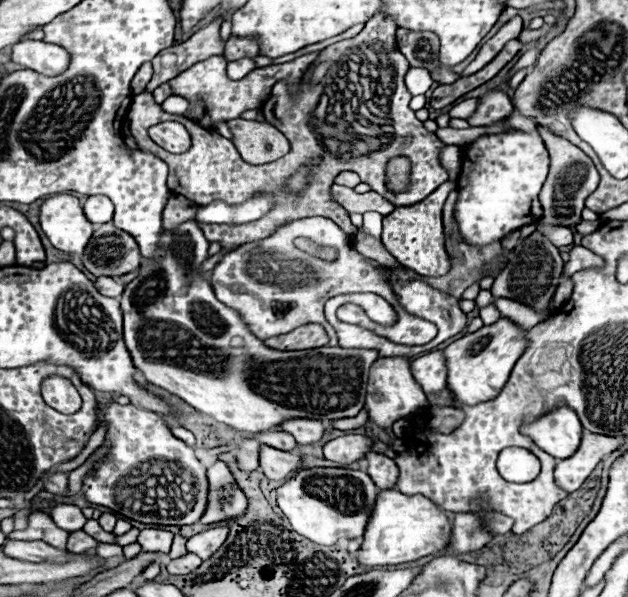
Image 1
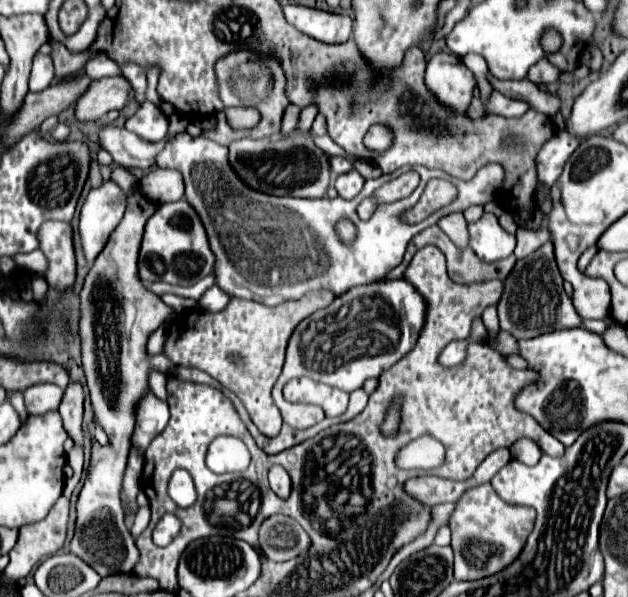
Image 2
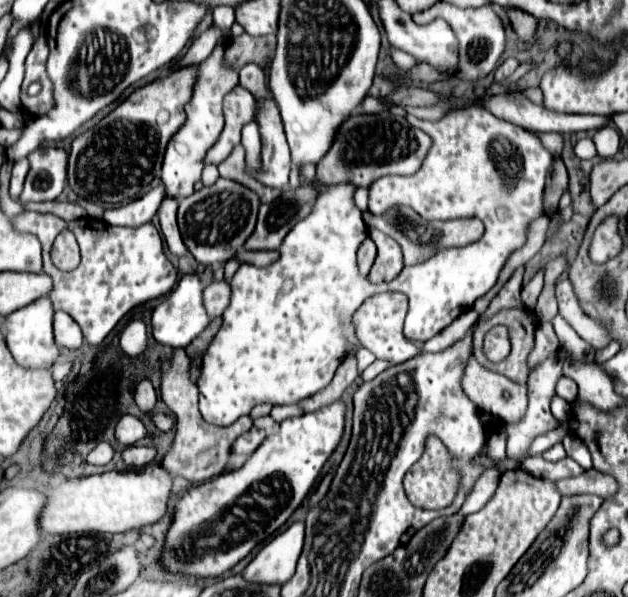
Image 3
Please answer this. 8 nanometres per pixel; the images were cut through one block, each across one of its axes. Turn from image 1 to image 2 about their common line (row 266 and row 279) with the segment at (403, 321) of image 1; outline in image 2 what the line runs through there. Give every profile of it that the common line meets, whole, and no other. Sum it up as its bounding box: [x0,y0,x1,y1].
[156,134,504,306]

